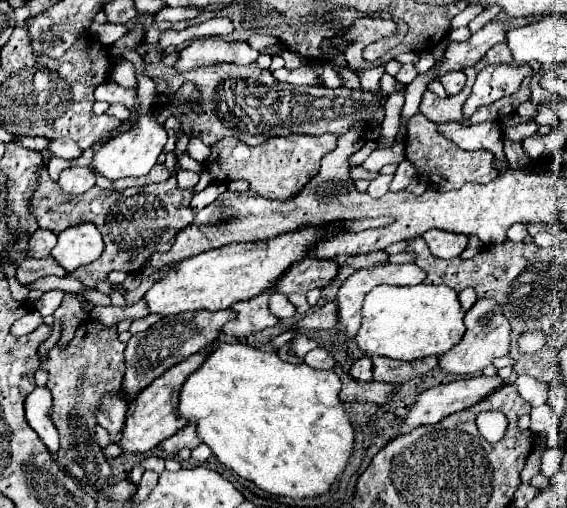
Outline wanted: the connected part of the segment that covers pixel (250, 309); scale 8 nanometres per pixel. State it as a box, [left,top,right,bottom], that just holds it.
[223,292,279,338]

